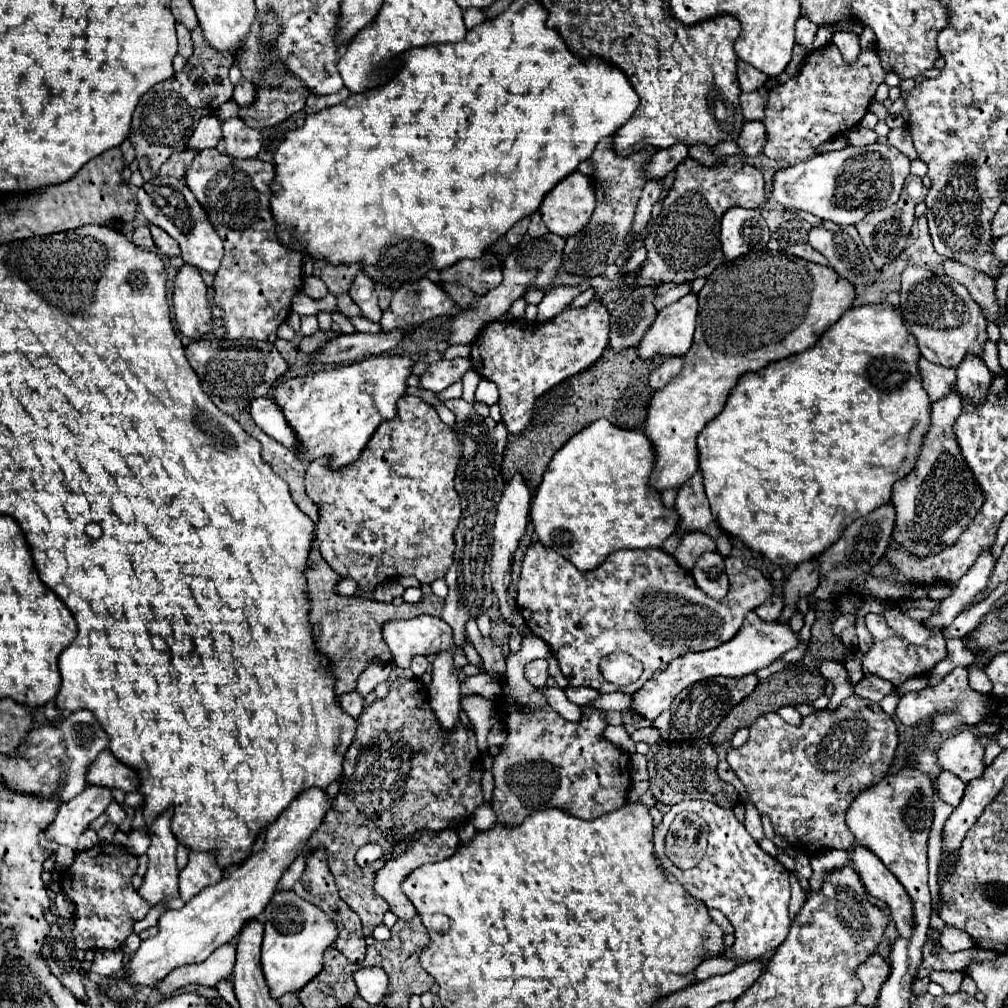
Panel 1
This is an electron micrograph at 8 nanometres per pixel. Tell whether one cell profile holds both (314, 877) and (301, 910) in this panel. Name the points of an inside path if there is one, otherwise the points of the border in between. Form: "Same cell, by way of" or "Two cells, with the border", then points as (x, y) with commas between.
Two cells, with the border (292, 890), (298, 896), (305, 899), (305, 901), (310, 901), (321, 909), (330, 920), (333, 920), (337, 928)

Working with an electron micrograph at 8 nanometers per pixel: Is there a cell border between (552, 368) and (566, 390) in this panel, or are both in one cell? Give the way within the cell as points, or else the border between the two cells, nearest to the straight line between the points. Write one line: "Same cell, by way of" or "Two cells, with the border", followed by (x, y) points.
Two cells, with the border (535, 414), (538, 400), (549, 389), (558, 385), (561, 381), (581, 373), (581, 371), (585, 371), (585, 369), (588, 369), (588, 366), (596, 363)

